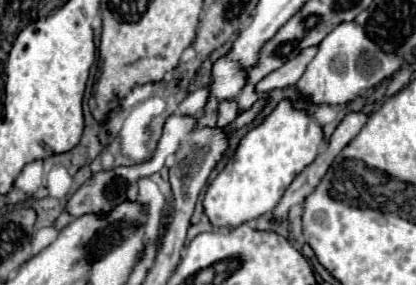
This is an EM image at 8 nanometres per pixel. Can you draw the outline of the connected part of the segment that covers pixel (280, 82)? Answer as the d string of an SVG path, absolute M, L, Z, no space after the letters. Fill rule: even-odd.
M309 46L305 50L301 50L295 58L291 58L289 62L285 62L281 68L277 68L273 74L269 74L267 78L263 78L259 84L257 84L257 92L259 94L265 94L265 92L271 92L275 88L285 88L285 86L291 86L297 82L297 78L301 78L301 74L305 72L307 64L313 60L313 56L317 54L317 46Z

